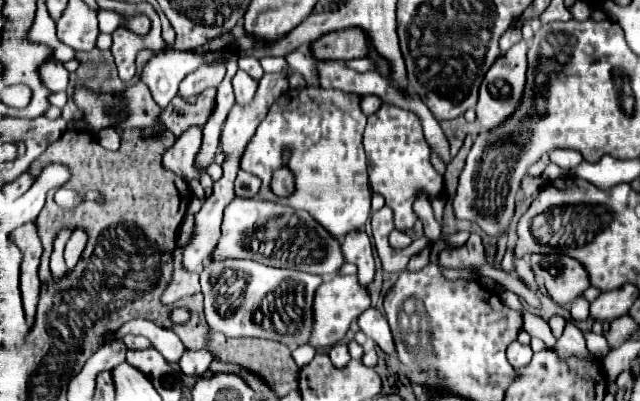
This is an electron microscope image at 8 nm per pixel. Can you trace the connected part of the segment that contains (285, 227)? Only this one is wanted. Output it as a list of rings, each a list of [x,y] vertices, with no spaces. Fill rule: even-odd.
[[[235,198],[225,208],[217,258],[249,258],[277,268],[293,268],[309,274],[337,274],[345,258],[337,238],[331,238],[307,212],[257,198]],[[289,240],[289,246],[287,246]]]

